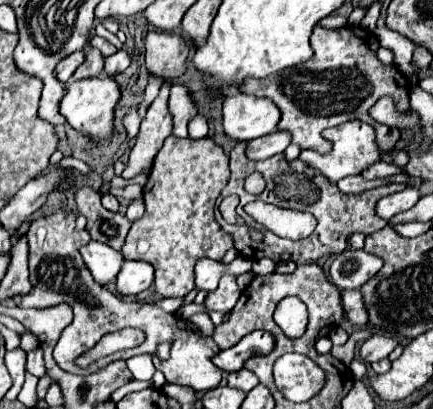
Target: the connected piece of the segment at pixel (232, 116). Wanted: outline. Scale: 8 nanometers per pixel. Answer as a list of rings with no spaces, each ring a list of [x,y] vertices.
[[[231,94],[223,100],[223,128],[235,140],[253,140],[273,132],[279,124],[279,108],[265,98]]]

